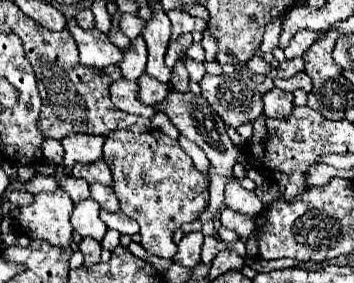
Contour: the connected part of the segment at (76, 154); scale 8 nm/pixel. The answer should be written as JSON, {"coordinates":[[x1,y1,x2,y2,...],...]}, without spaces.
{"coordinates":[[67,135,65,139,61,139,61,145,65,149,63,155,63,169,66,169,67,175,71,175,73,165,75,163,95,163,99,159,103,159,103,147,105,137,99,135]]}

